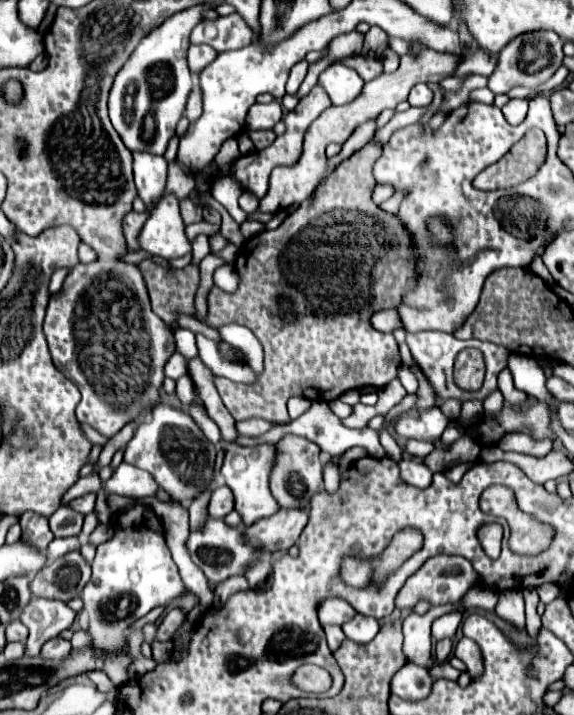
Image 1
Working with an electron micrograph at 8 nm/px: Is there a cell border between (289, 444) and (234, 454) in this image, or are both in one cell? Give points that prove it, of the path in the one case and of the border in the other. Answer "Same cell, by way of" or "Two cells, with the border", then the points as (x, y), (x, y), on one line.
Two cells, with the border (273, 444), (275, 457), (273, 469), (270, 471), (269, 486), (272, 495), (281, 505), (281, 508)

